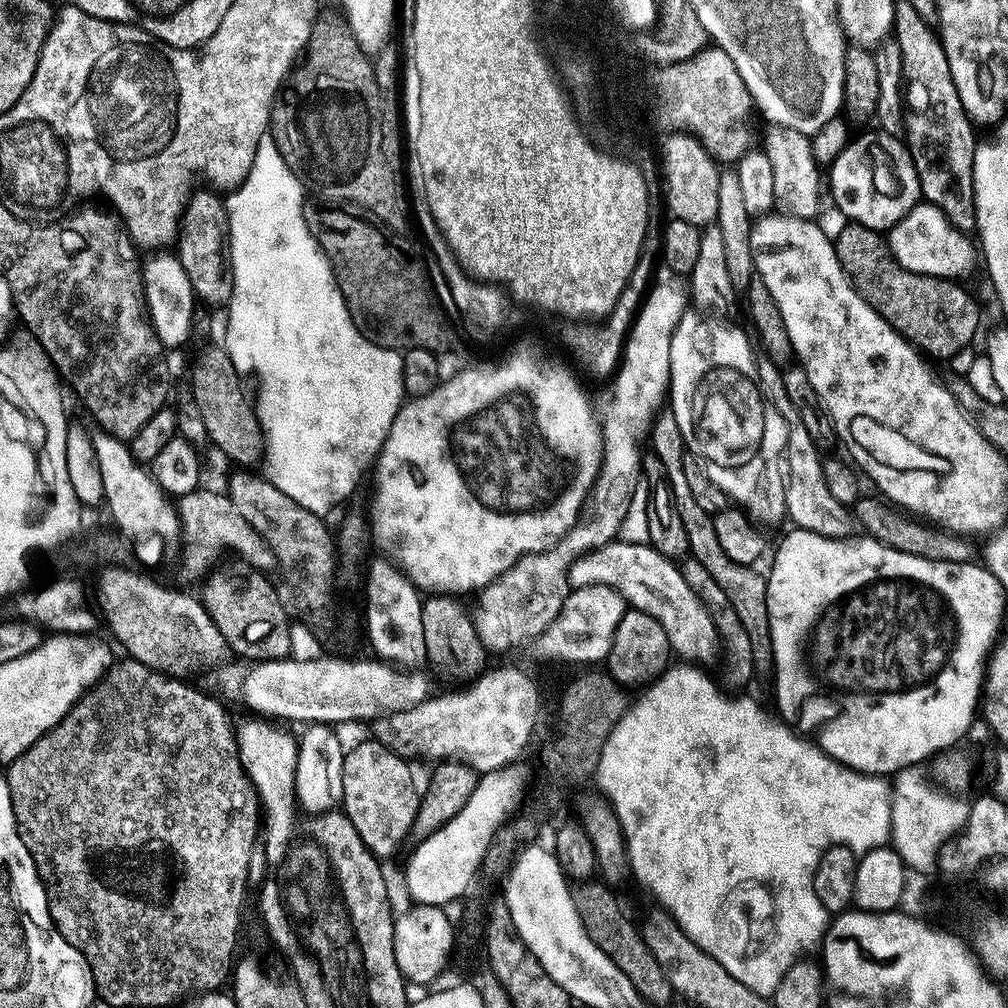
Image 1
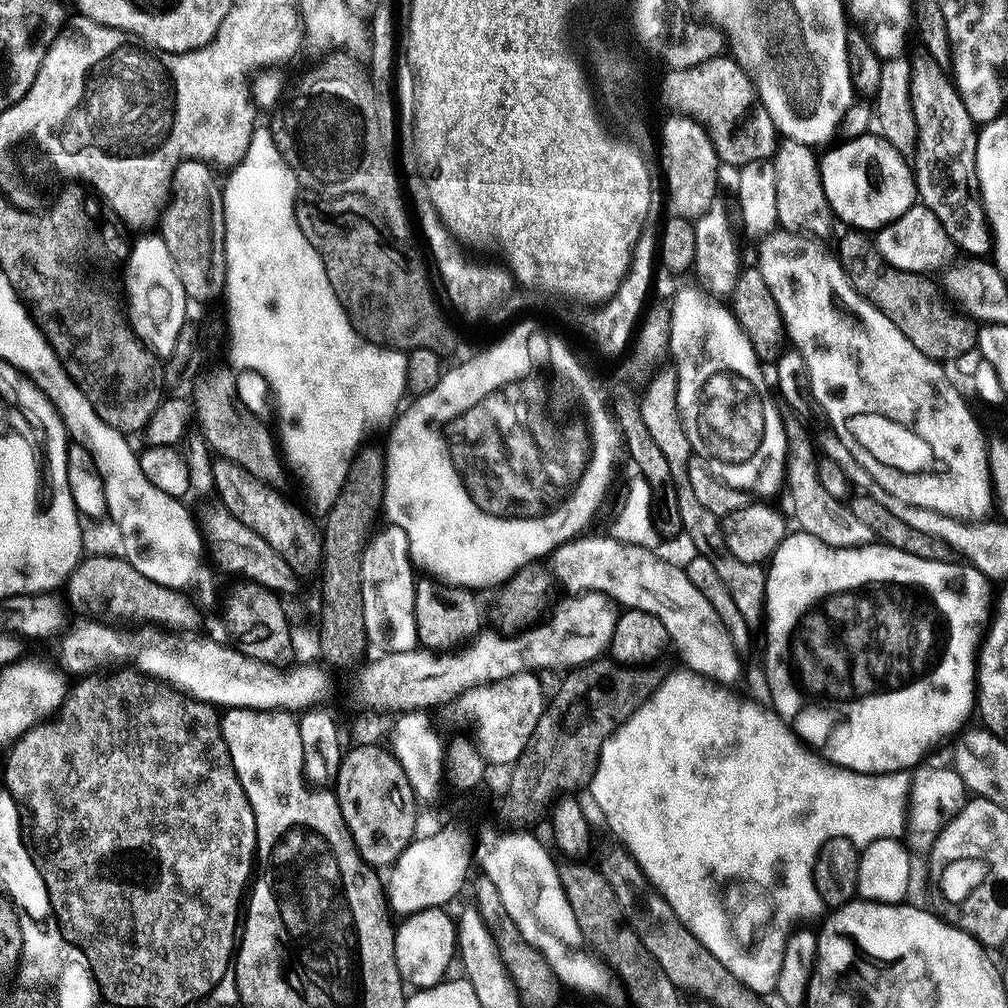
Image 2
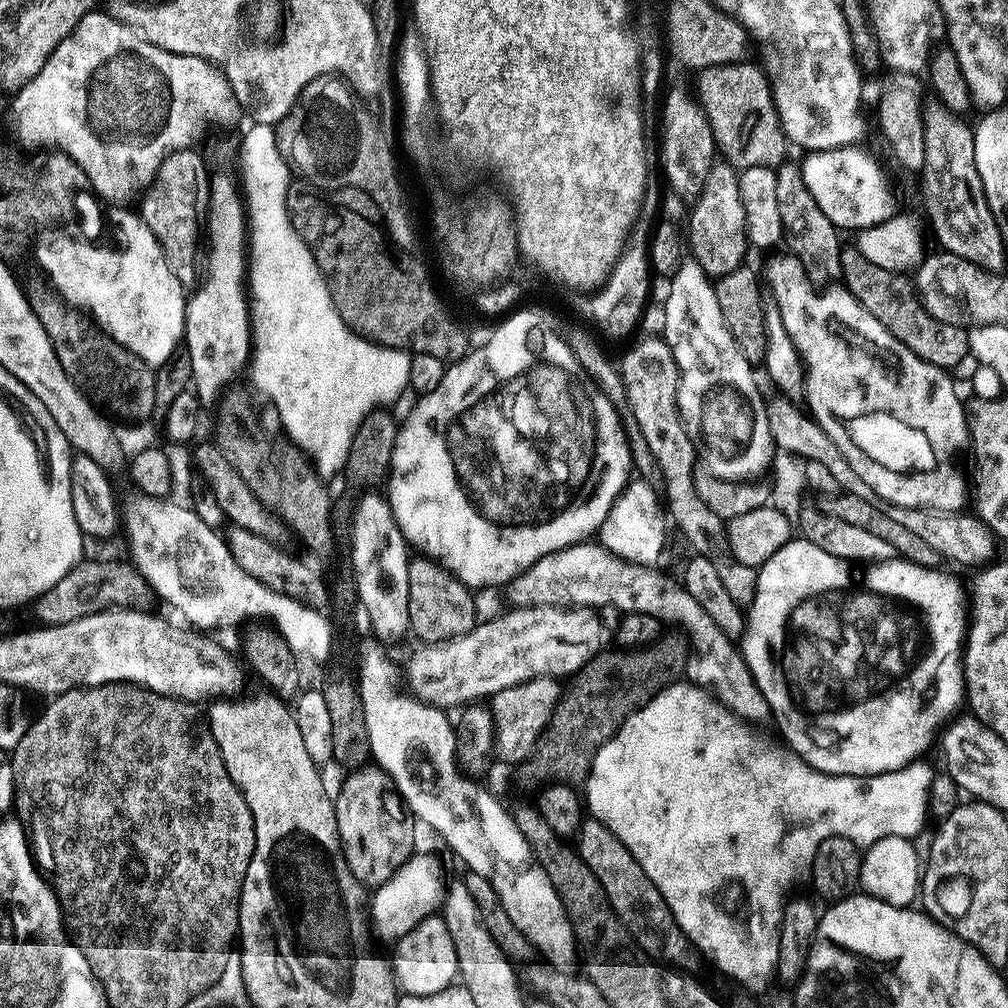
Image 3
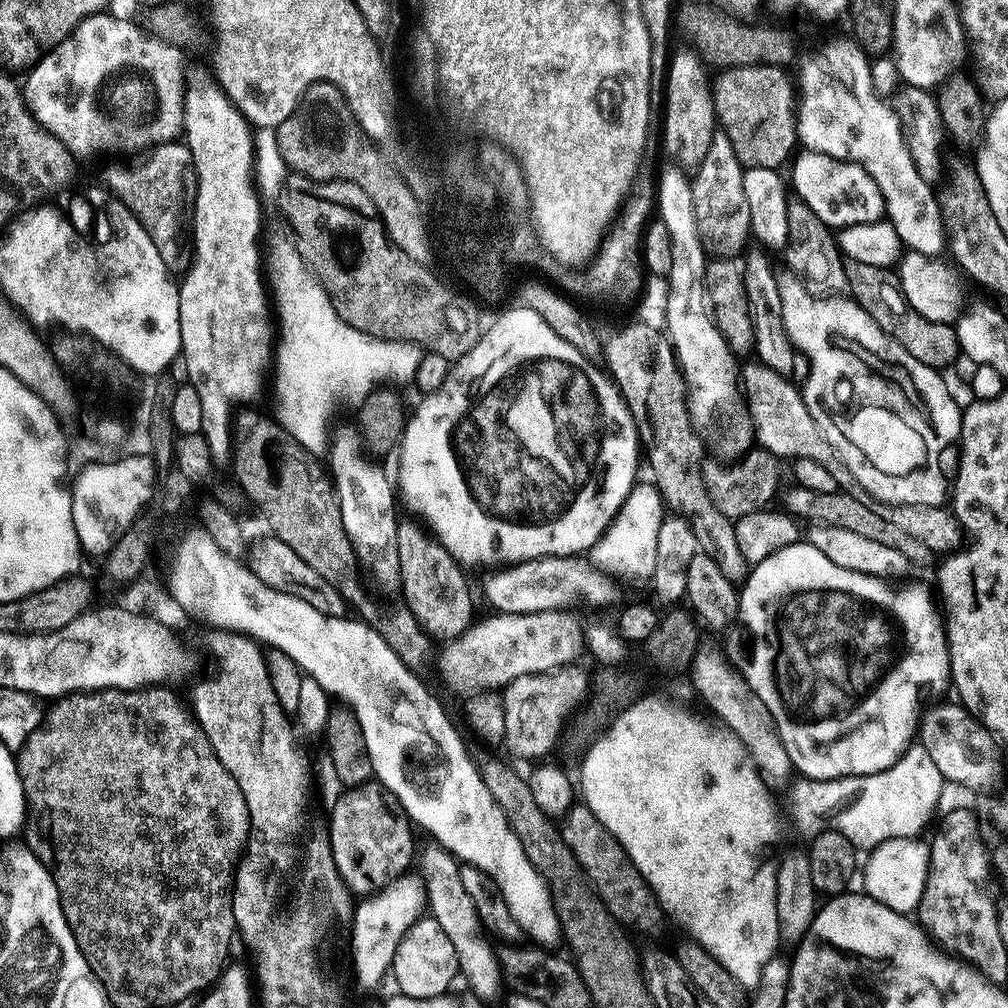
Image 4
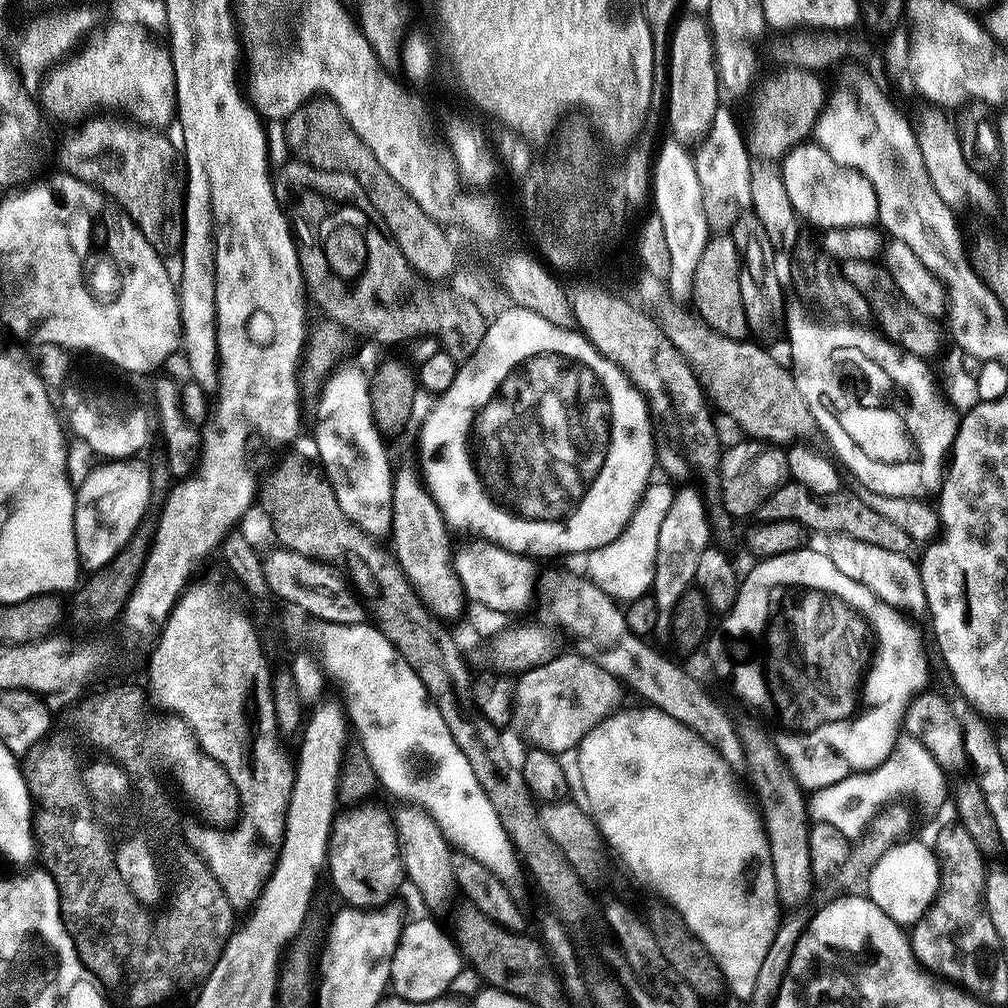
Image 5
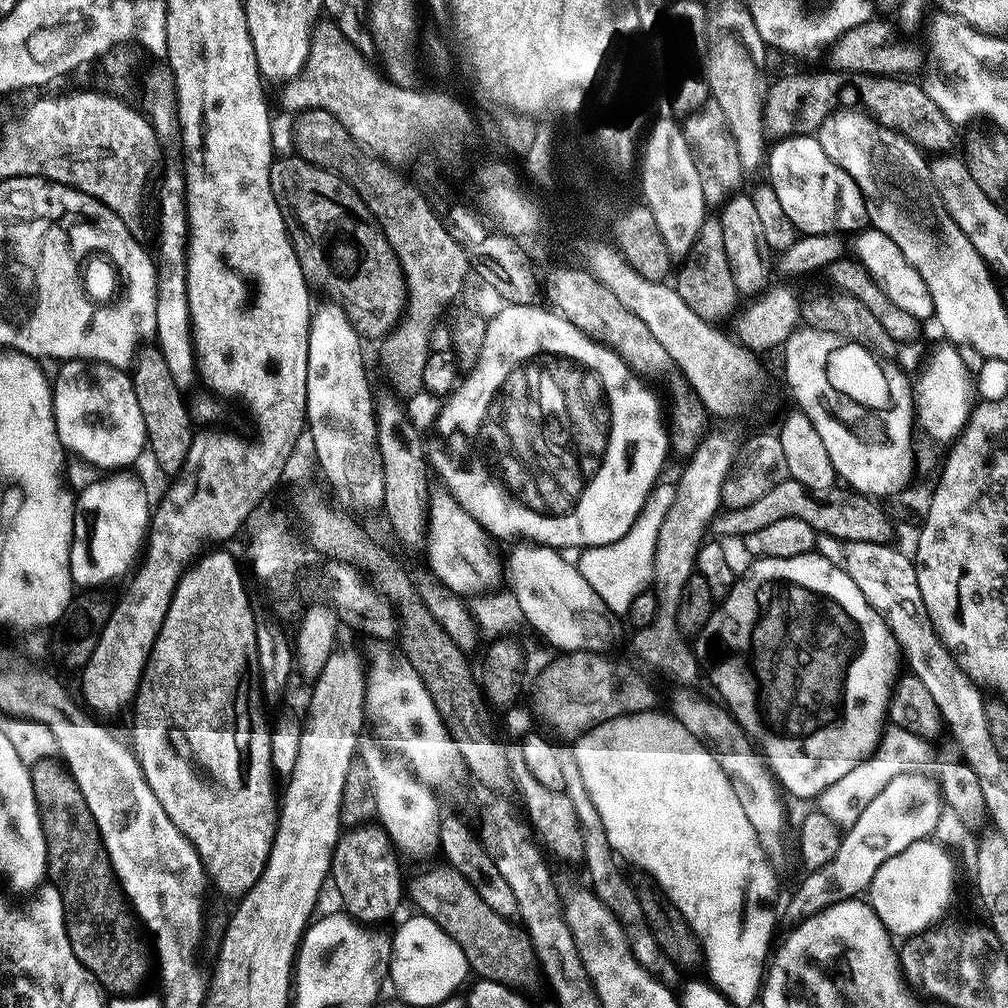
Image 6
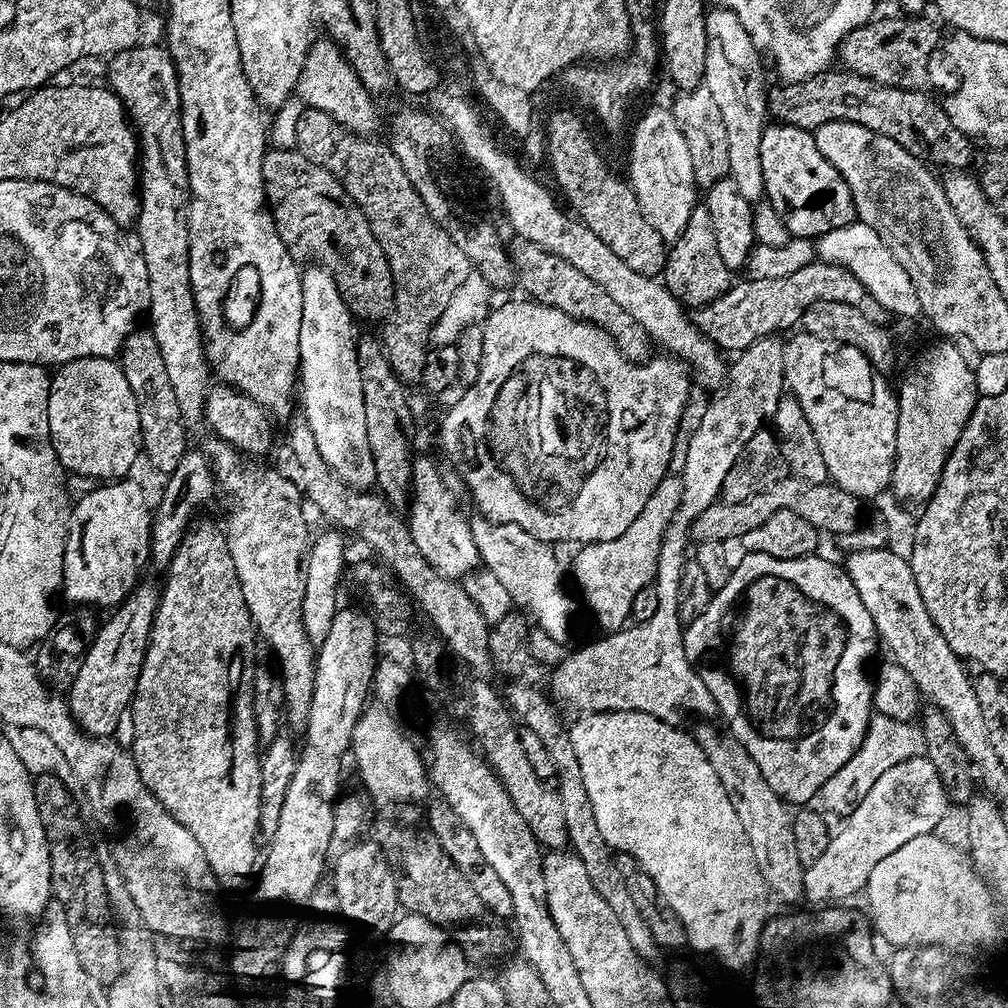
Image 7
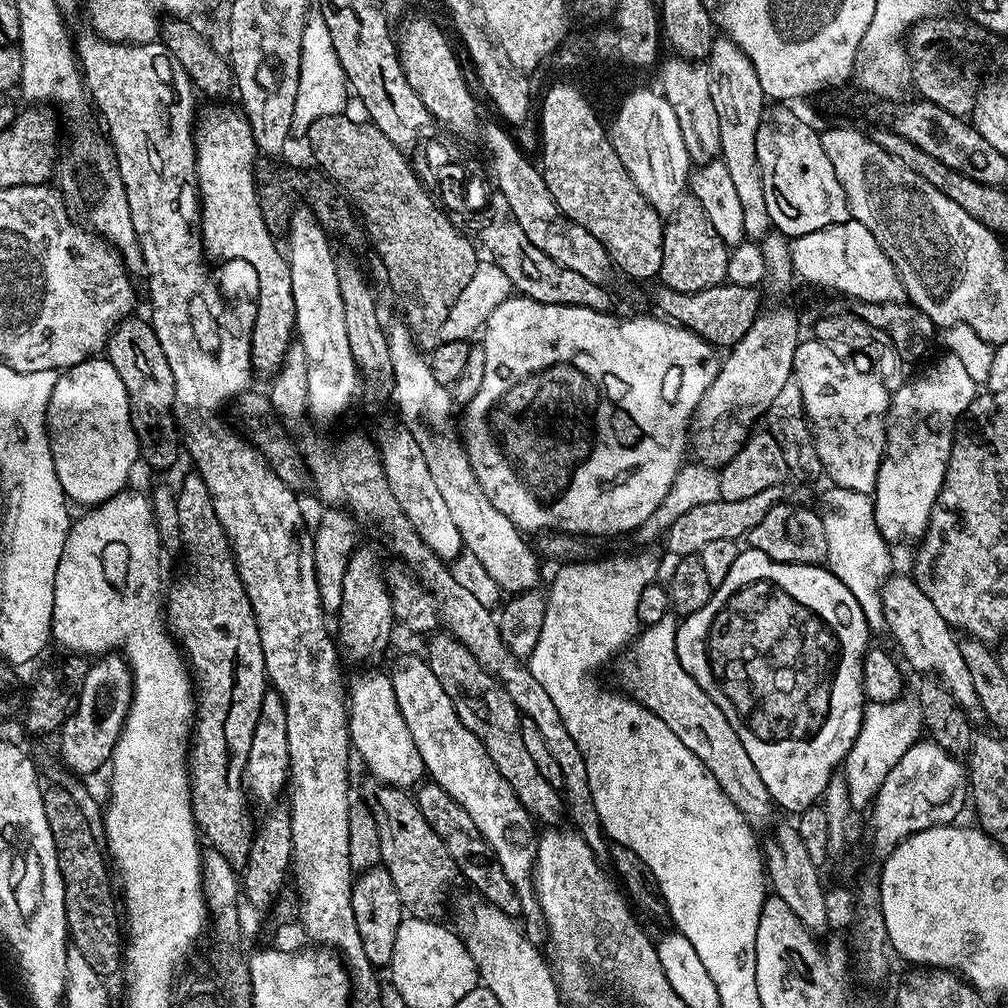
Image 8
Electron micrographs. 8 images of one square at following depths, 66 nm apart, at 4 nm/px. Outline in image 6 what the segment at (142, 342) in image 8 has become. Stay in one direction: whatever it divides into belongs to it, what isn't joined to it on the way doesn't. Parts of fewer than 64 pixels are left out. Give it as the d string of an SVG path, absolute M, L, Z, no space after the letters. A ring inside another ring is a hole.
M156 348L141 353L130 375L145 422L147 447L157 456L158 464L166 474L177 475L183 469L194 435L182 390L174 383L163 354Z

